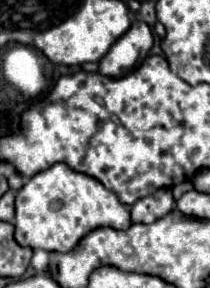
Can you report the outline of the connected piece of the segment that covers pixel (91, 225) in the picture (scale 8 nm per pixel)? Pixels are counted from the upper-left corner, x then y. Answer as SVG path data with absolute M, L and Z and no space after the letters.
M56 163L46 171L30 177L16 195L16 241L32 249L68 253L76 243L98 227L128 229L132 225L128 207L106 189L98 179L70 169L66 163Z

